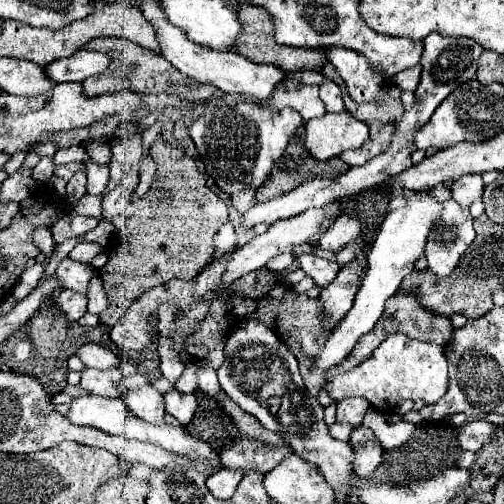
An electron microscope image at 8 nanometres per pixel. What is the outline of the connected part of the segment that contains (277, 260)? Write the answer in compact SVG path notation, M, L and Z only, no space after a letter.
M284 253L284 255L276 255L276 257L272 257L272 261L268 261L268 269L270 271L276 271L276 273L280 273L280 271L286 271L290 265L292 265L292 261L294 261L294 257L290 255L290 253Z

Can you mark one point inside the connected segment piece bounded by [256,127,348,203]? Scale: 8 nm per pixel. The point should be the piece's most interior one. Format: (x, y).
(297, 166)

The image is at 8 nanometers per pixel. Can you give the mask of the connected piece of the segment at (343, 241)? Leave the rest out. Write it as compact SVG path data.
M342 213L342 215L328 227L328 231L322 235L322 239L320 239L318 245L320 245L322 249L328 249L328 251L338 251L338 249L342 249L344 245L352 243L358 235L360 235L360 223L358 223L354 217Z

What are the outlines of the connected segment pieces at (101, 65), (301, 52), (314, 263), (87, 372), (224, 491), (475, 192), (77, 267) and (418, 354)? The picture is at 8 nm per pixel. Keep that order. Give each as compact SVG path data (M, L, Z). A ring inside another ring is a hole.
M76 51L72 57L52 61L52 65L46 65L44 71L52 81L84 81L90 75L102 73L108 67L108 55L98 51Z
M232 5L232 9L238 9L238 19L242 25L242 33L234 45L234 51L238 51L240 55L248 57L250 61L256 63L266 63L266 65L276 65L282 71L290 73L290 71L302 71L302 69L320 69L326 63L326 55L324 49L296 49L296 47L286 47L286 45L278 45L274 41L274 27L272 21L268 17L268 13L264 9L258 9L254 5Z
M312 253L300 255L300 257L298 257L298 263L300 263L302 271L304 271L308 277L314 279L314 283L316 283L318 287L326 287L328 283L332 283L334 277L336 277L338 271L340 271L340 265L338 265L338 263L320 259L320 257L312 255Z
M112 367L112 369L82 369L82 379L80 379L80 387L88 393L94 395L104 395L104 397L124 397L124 393L116 391L116 383L122 379L120 369Z
M220 469L212 475L208 475L208 489L216 499L230 499L238 487L238 483L242 481L244 473L234 471L234 469Z
M464 175L452 183L452 199L460 203L460 207L468 207L474 199L482 197L482 177L480 175Z
M64 259L64 261L60 261L60 265L56 269L56 279L60 281L60 285L64 289L72 289L76 293L86 293L92 273L94 271L88 263L84 265L84 263L78 263L72 259Z
M388 335L366 361L356 365L352 371L334 375L324 385L328 395L336 401L342 401L346 397L364 397L372 407L380 411L396 409L398 401L402 399L422 399L426 405L434 405L446 393L446 387L448 363L442 347L434 343L420 343L408 335Z

